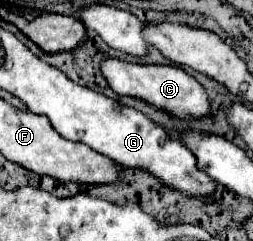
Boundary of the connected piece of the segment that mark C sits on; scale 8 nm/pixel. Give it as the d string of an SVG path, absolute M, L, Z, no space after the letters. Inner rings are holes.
M108 58L102 62L102 74L108 80L108 86L120 96L132 96L148 102L156 110L164 110L174 118L208 118L212 116L208 94L204 92L202 84L188 76L182 68L174 66L144 66L144 64L130 64L122 60Z

